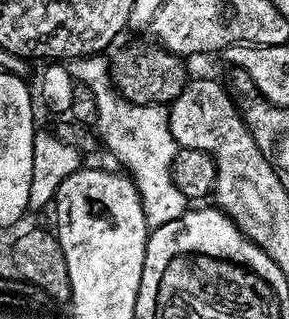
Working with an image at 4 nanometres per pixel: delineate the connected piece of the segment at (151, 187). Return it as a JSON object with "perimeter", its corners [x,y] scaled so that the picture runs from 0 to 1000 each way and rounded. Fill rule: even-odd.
{"perimeter":[[[318,172],[266,179],[242,194],[242,229],[277,266],[322,285],[322,310],[336,310],[336,373],[322,404],[356,439],[356,455],[415,505],[464,567],[488,649],[502,674],[512,721],[571,712],[571,699],[599,699],[654,652],[654,621],[592,567],[599,498],[619,480],[619,455],[585,411],[585,361],[578,329],[491,329],[446,323],[398,279],[384,257],[384,197],[367,176]]]}

